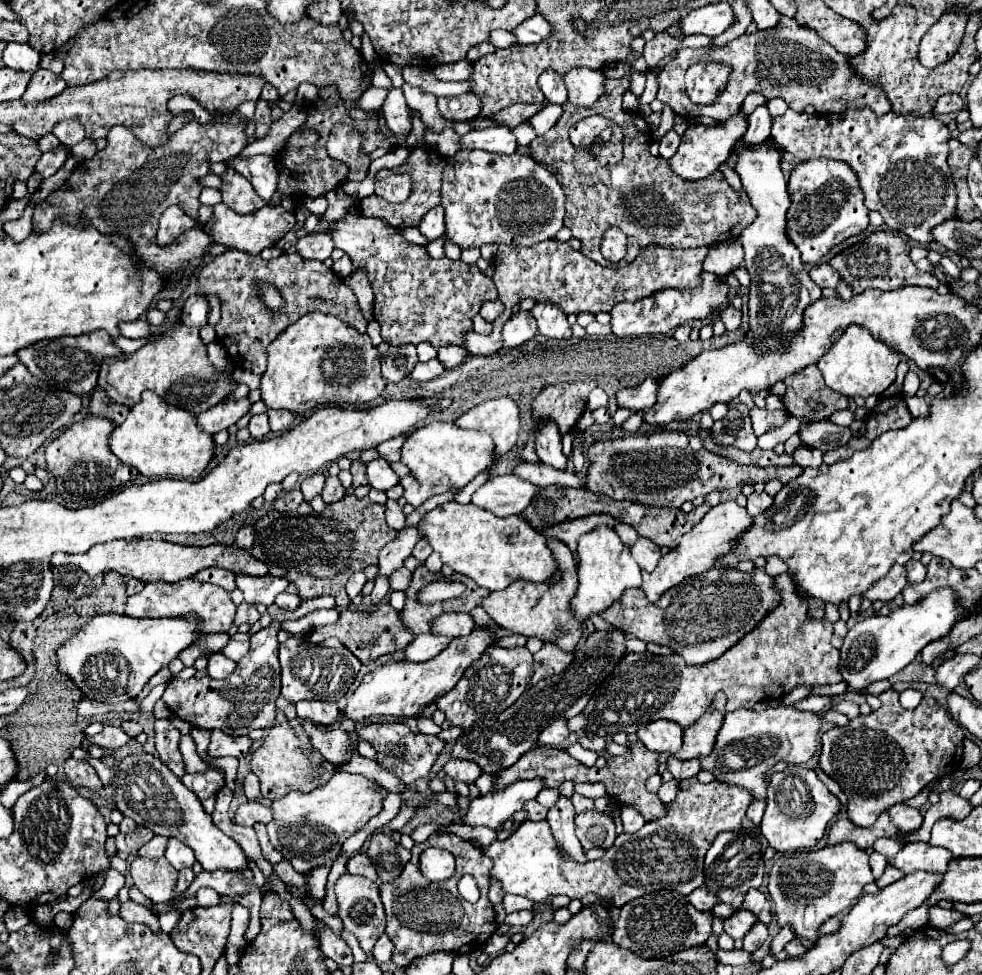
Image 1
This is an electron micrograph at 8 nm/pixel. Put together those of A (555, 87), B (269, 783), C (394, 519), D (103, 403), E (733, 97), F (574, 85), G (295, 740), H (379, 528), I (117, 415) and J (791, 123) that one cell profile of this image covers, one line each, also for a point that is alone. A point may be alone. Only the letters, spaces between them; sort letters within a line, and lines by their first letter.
A
B G
C
D I
E
F
H
J

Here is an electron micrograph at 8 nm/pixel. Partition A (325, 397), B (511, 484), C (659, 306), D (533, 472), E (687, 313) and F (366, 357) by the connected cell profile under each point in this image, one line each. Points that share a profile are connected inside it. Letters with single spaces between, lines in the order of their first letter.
A F
B
C E
D

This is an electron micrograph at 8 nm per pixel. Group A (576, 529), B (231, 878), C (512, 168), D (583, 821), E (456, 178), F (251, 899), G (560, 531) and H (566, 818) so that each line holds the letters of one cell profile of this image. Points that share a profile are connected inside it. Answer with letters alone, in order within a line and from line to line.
A G
B F
C E
D
H

